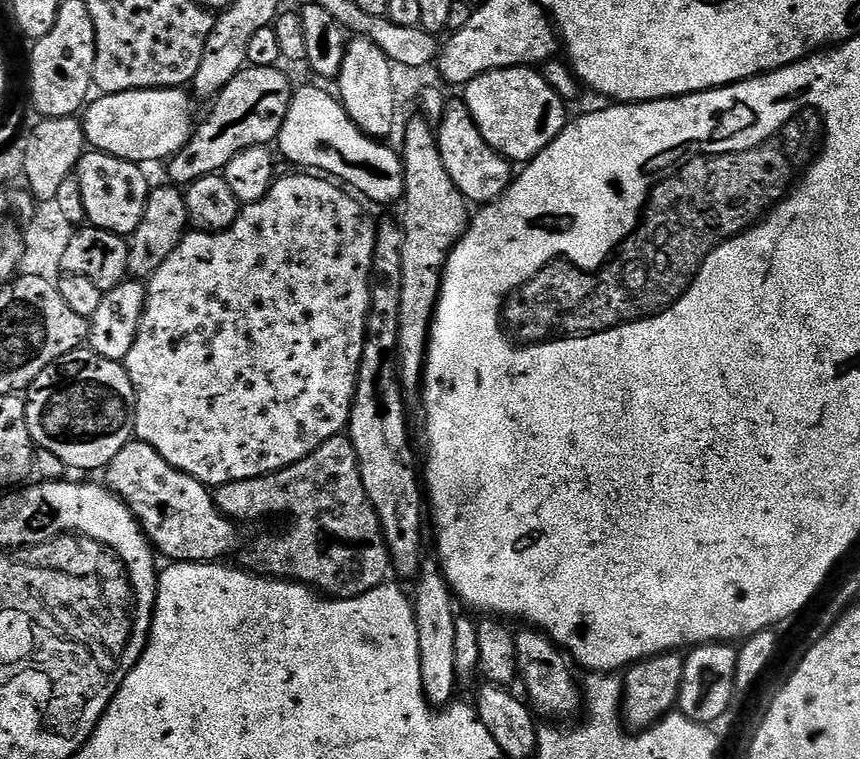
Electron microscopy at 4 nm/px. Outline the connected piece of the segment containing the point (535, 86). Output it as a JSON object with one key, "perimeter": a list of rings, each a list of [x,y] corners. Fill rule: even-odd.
{"perimeter":[[[528,66],[484,72],[463,85],[462,92],[464,105],[470,110],[482,138],[510,162],[533,160],[556,140],[570,119],[570,113],[564,109],[566,101],[546,86],[539,71]]]}

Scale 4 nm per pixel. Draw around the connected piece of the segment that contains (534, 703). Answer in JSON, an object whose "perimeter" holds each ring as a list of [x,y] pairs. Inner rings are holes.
{"perimeter":[[[528,630],[532,632],[515,633],[516,653],[518,654],[518,676],[524,679],[524,692],[527,703],[537,717],[560,716],[563,712],[581,711],[582,692],[572,681],[572,668],[569,657],[561,649],[556,647],[549,636],[545,636],[539,630]]]}

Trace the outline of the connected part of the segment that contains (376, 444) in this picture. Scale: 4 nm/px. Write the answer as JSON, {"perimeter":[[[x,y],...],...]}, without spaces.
{"perimeter":[[[380,220],[376,225],[376,245],[374,246],[374,262],[372,263],[372,305],[368,311],[368,333],[364,335],[364,349],[362,350],[362,362],[358,370],[358,378],[356,379],[356,393],[354,394],[354,402],[350,410],[350,418],[348,419],[348,427],[346,435],[352,441],[354,452],[358,454],[358,468],[362,474],[362,486],[366,486],[366,498],[370,498],[370,506],[374,506],[374,510],[378,514],[378,522],[382,526],[382,534],[386,538],[386,546],[388,547],[388,555],[390,557],[390,568],[393,573],[396,572],[401,576],[401,581],[411,581],[413,578],[419,577],[422,567],[422,555],[420,551],[424,548],[424,536],[420,531],[423,530],[424,524],[426,528],[426,512],[422,507],[422,480],[418,475],[418,464],[416,468],[416,452],[412,449],[412,444],[408,441],[408,412],[404,409],[405,389],[402,387],[402,381],[398,375],[398,357],[396,355],[396,347],[398,346],[398,314],[402,306],[402,242],[404,241],[404,230],[399,223],[396,224],[392,220]]]}

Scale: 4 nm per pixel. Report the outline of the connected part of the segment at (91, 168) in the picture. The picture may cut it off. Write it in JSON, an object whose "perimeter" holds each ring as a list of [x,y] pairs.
{"perimeter":[[[85,151],[74,173],[82,190],[82,206],[86,206],[87,223],[125,238],[131,237],[144,217],[148,205],[150,183],[144,177],[145,169],[131,160],[114,158],[105,152]]]}

